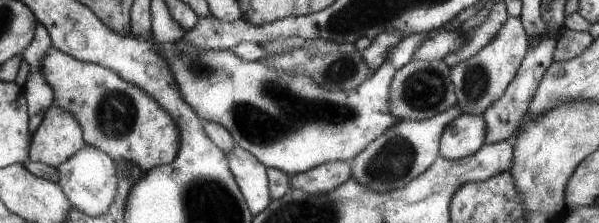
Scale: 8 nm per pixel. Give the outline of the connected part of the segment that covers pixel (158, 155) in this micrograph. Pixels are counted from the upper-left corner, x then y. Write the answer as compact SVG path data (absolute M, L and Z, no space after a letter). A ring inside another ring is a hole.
M53 45L40 59L40 65L52 87L53 103L79 120L86 144L104 151L117 162L138 164L143 173L176 158L181 137L179 124L144 89L123 79L111 68L75 59Z

